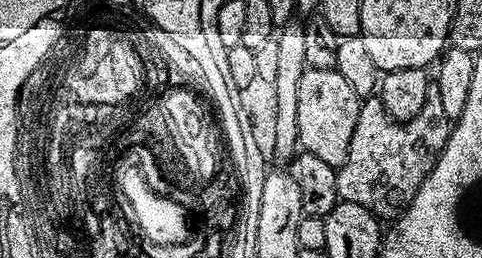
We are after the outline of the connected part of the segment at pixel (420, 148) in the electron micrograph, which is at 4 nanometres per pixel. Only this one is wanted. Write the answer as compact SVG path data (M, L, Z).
M431 88L422 111L411 120L401 122L389 115L378 97L367 98L361 104L346 163L336 170L341 201L358 203L378 219L399 217L436 165L452 134L454 127L444 101L443 93Z

